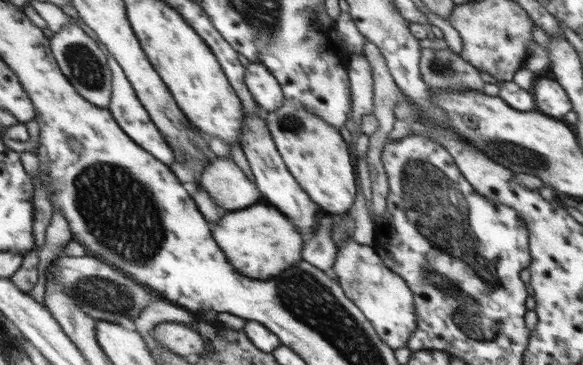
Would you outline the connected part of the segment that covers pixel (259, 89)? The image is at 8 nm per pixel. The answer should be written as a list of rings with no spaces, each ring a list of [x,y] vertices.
[[[250,62],[244,70],[244,81],[253,100],[265,113],[284,106],[283,89],[266,65]]]

